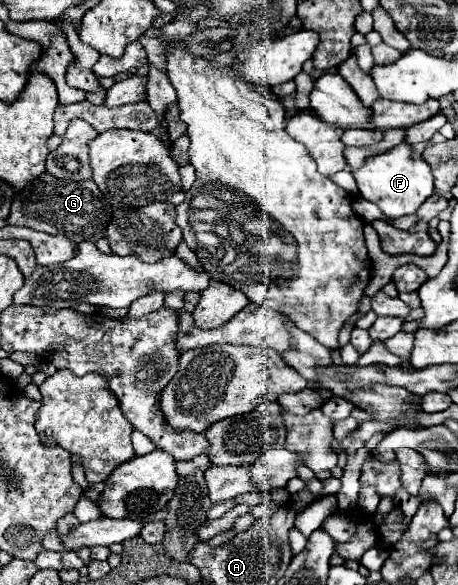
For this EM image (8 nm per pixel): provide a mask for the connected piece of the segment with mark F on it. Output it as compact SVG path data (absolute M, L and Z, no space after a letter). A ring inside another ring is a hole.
M398 144L384 154L370 156L366 164L354 172L354 178L358 182L360 194L366 200L374 202L388 218L416 214L416 210L426 202L426 198L430 198L434 190L430 166L410 144Z

